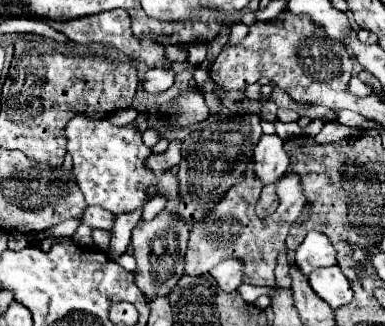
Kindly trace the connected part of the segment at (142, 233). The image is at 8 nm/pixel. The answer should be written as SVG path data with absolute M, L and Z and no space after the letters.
M161 211L153 221L137 223L137 227L133 229L131 245L135 249L133 257L137 261L133 275L137 287L147 297L147 301L153 301L157 297L167 297L181 279L181 275L185 273L187 239L189 239L189 231L185 231L185 223L181 223L181 219L177 219L177 215L169 211Z

